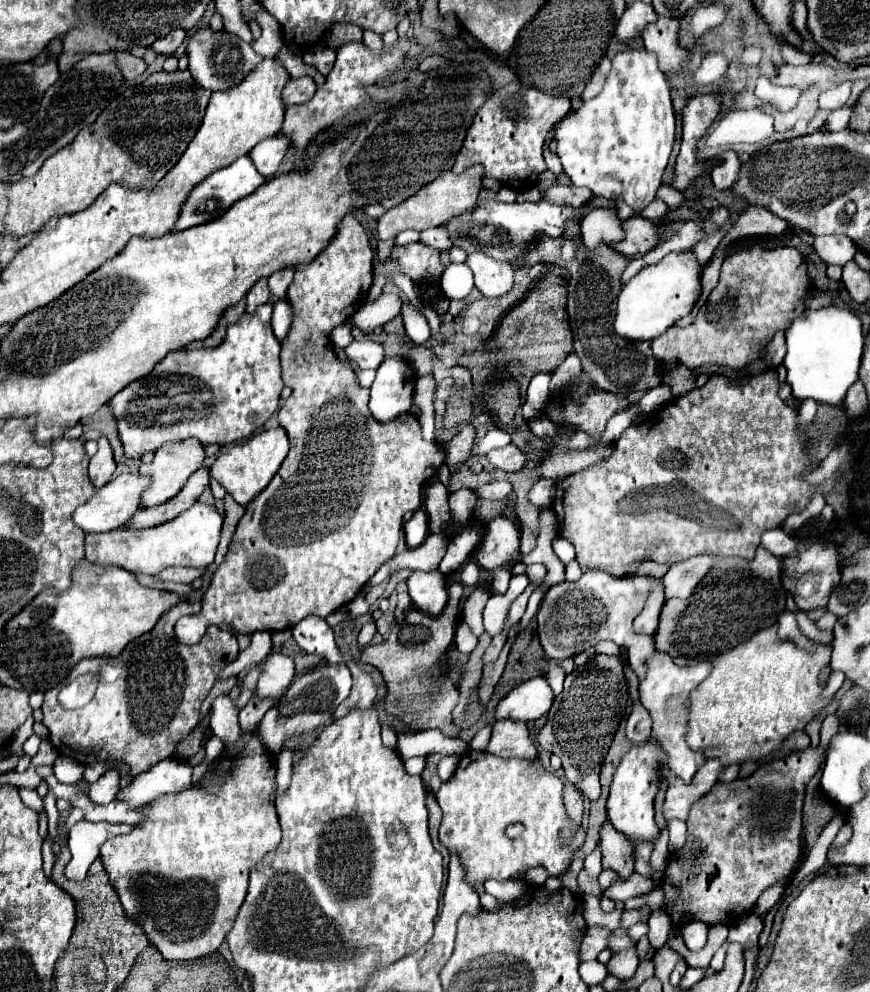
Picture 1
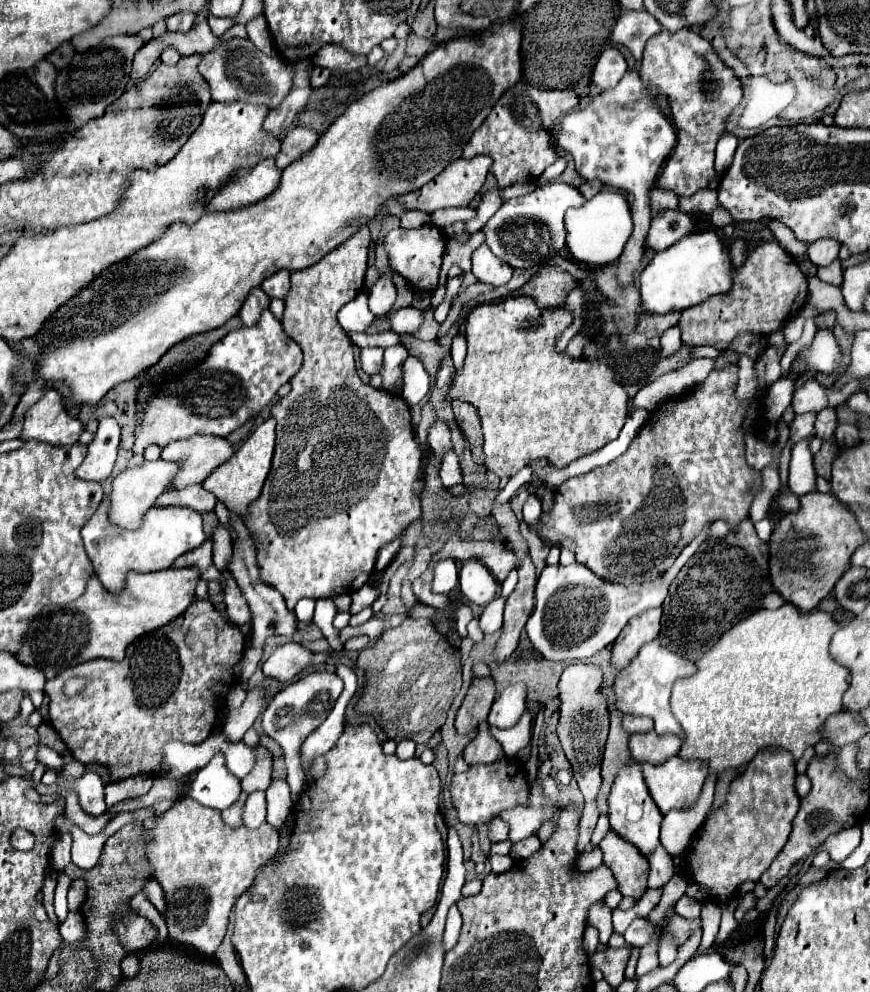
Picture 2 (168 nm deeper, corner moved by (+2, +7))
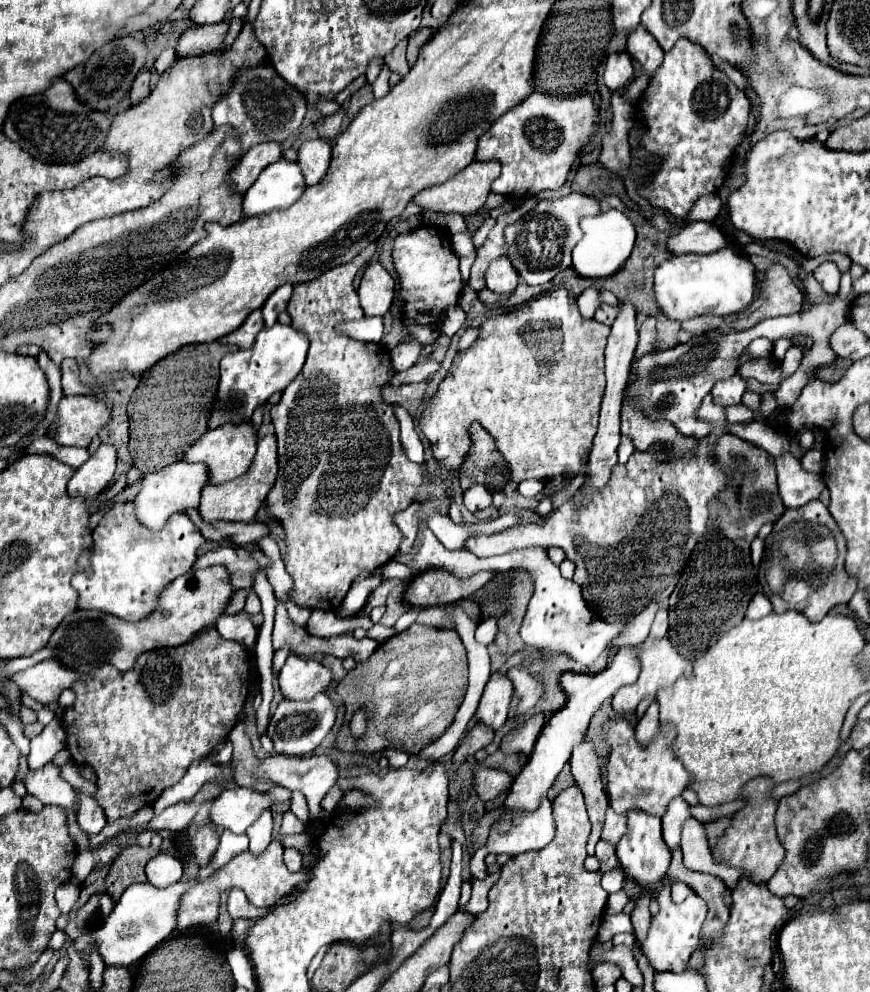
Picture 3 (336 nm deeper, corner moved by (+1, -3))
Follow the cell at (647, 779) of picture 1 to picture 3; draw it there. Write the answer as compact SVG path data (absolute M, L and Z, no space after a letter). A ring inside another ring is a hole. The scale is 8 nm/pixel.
M631 809L627 813L627 833L617 843L617 859L625 873L639 885L659 883L665 877L671 861L671 851L665 847L661 837L661 819L639 809Z

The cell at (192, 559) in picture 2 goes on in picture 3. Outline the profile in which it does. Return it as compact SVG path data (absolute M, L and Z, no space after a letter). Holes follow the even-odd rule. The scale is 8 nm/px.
M223 545L217 549L207 551L205 555L197 557L193 569L205 569L213 565L223 565L229 571L229 583L233 591L247 589L253 585L253 573L257 571L257 563L251 559L249 551L245 547L231 547Z

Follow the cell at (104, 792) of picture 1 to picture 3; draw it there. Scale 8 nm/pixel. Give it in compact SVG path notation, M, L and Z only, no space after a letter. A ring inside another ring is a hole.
M81 795L81 807L77 813L77 823L85 833L99 833L107 825L107 817L93 797Z

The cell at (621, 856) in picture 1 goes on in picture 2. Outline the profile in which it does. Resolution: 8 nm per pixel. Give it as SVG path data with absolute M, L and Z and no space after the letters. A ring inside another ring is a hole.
M610 831L602 839L600 849L604 853L604 863L612 869L618 881L618 891L624 897L632 897L638 901L648 889L646 881L648 881L650 865L646 857L640 855L632 843L624 841L614 831Z

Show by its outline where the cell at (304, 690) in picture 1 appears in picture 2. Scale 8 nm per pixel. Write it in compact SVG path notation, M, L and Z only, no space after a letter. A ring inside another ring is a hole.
M310 673L304 679L288 685L280 693L276 693L274 699L270 701L270 705L266 707L266 711L262 713L264 733L268 737L272 737L274 741L278 741L282 751L284 751L285 767L288 771L286 781L290 785L294 805L306 787L306 775L302 765L300 765L302 743L328 717L336 699L340 697L340 693L342 693L342 679L338 675L334 675L334 673Z

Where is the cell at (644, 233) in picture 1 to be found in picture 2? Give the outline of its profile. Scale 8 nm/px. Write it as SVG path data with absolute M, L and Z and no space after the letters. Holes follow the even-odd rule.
M662 211L652 217L646 245L654 251L664 251L688 233L694 231L694 219L682 211Z

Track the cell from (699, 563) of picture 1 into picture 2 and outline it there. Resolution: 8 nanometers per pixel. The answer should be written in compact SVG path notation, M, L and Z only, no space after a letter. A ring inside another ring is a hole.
M574 563L574 565L546 565L536 581L536 607L526 623L528 639L544 659L550 661L582 661L596 655L600 649L608 647L616 641L624 625L638 613L644 613L650 607L660 607L668 595L668 587L664 585L664 575L660 575L654 581L642 581L632 585L620 585L620 583L608 583L590 573L588 567Z

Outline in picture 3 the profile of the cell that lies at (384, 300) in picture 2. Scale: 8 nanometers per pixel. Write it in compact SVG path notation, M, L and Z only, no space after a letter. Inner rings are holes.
M371 263L359 285L359 301L367 317L383 317L393 303L393 277L379 263Z

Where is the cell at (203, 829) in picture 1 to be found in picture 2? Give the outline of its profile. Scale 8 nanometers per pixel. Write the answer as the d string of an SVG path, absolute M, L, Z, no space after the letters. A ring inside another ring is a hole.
M190 797L180 799L178 805L158 815L156 827L148 831L146 849L154 869L152 877L164 887L164 895L168 903L168 911L164 919L168 925L170 939L190 945L204 955L212 955L224 939L232 905L242 893L248 891L248 887L254 883L258 869L278 853L278 847L280 847L280 833L272 825L264 823L258 829L248 829L248 827L232 829L222 821L218 809L204 807L192 801Z

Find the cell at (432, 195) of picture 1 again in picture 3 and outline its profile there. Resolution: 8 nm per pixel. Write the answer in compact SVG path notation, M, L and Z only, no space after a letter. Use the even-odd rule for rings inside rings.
M473 161L471 165L457 171L453 177L449 177L445 183L421 191L413 201L421 209L433 209L441 213L459 213L463 217L473 215L485 205L487 195L489 195L489 185L493 179L497 179L499 171L501 171L501 165L497 161Z

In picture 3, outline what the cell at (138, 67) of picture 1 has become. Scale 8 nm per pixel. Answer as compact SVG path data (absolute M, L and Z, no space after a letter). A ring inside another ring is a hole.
M143 69L139 75L137 75L137 79L135 79L133 83L133 87L131 87L131 103L135 105L135 103L139 103L141 99L145 99L147 95L149 95L149 91L151 91L151 69Z

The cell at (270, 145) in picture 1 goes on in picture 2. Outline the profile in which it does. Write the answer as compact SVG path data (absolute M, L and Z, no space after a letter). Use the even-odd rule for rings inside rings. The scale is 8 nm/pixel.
M296 127L296 129L288 131L288 135L282 139L282 151L276 157L276 165L280 165L280 169L284 169L292 161L298 161L308 151L314 149L318 139L320 139L320 133L314 129L308 129L308 127Z

